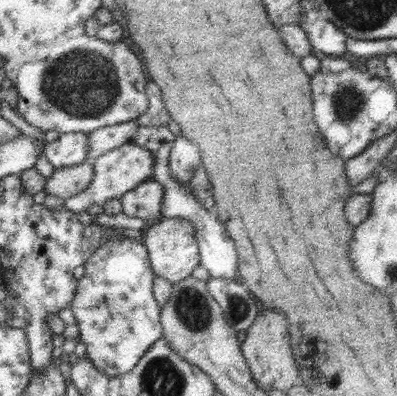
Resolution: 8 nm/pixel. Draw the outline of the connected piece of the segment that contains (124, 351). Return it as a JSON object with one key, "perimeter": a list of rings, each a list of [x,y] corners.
{"perimeter":[[[141,239],[113,240],[97,248],[84,268],[71,306],[77,318],[78,340],[86,345],[88,357],[101,374],[127,374],[164,337],[161,306],[154,292],[156,276],[149,251]]]}

